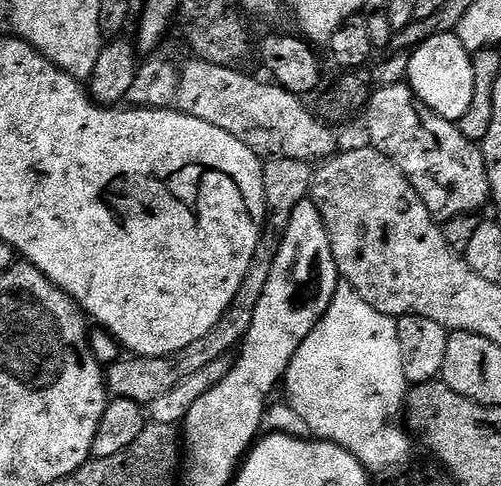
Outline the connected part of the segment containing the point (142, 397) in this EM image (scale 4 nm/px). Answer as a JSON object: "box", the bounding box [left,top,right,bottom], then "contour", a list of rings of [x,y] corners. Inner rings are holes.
{"box":[105,159,314,406],"contour":[[[299,159],[266,160],[263,165],[263,191],[265,192],[265,225],[261,228],[261,242],[255,247],[255,255],[251,255],[251,267],[247,267],[247,276],[235,291],[235,299],[231,299],[231,307],[191,347],[183,347],[183,351],[172,353],[166,357],[138,357],[122,355],[114,365],[105,369],[105,385],[113,397],[131,399],[135,403],[149,406],[155,403],[171,387],[179,387],[183,379],[195,375],[195,371],[203,371],[203,367],[211,367],[211,363],[227,357],[227,353],[236,350],[244,341],[247,331],[251,331],[251,323],[255,319],[255,307],[259,307],[259,299],[267,288],[267,279],[271,279],[271,267],[275,267],[275,259],[279,255],[279,247],[285,238],[287,227],[291,223],[291,215],[295,215],[295,207],[310,196],[313,187],[314,166]]]}

